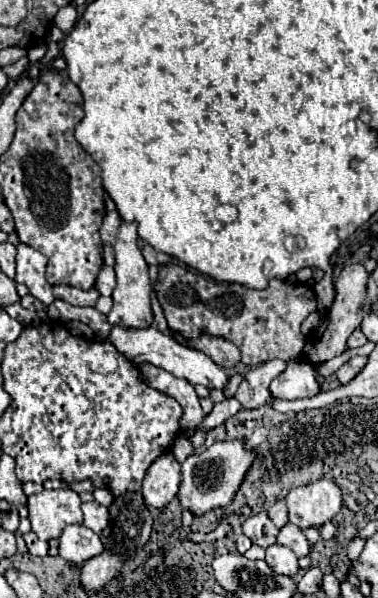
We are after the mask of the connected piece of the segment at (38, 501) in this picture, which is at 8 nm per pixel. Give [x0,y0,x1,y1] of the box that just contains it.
[27,489,83,541]

